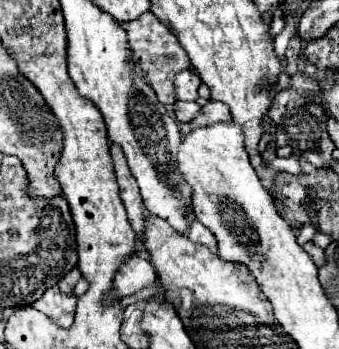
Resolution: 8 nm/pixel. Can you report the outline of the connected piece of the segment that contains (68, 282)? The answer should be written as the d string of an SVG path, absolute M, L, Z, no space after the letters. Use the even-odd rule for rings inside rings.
M73 268L69 274L65 274L65 276L59 280L59 284L57 284L57 286L59 286L63 292L73 294L73 292L71 292L71 290L73 290L73 284L75 284L79 278L81 278L81 272L79 272L77 268Z

